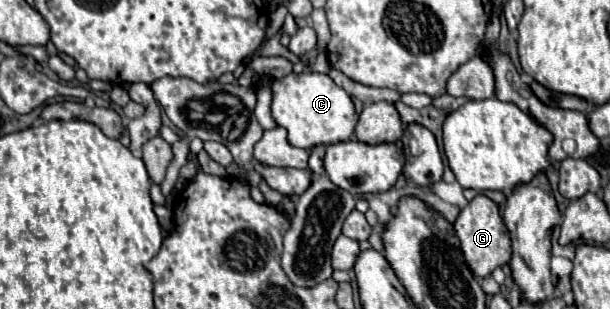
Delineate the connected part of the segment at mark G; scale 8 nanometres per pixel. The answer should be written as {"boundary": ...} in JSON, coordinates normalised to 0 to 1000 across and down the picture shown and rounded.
{"boundary":[[[779,634],[752,693],[746,718],[746,751],[756,777],[756,809],[762,828],[762,848],[775,874],[782,900],[802,893],[815,861],[825,861],[838,841],[838,770],[831,751],[831,731],[821,699],[818,660],[811,660],[798,634]]]}

